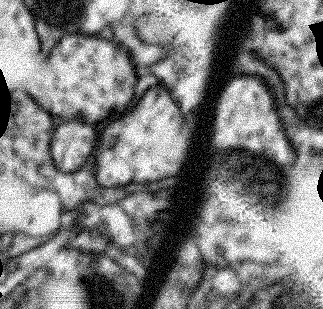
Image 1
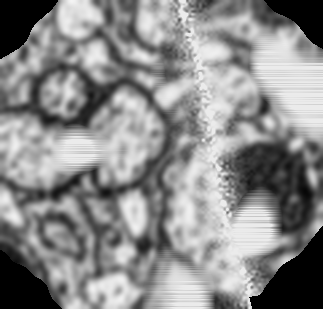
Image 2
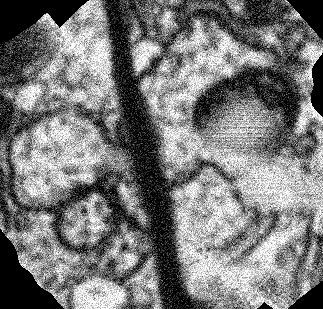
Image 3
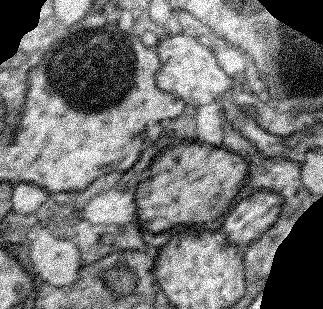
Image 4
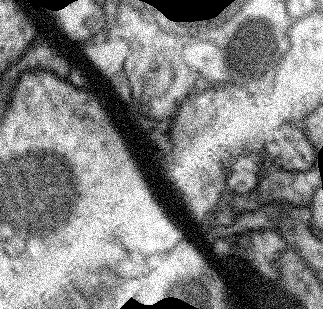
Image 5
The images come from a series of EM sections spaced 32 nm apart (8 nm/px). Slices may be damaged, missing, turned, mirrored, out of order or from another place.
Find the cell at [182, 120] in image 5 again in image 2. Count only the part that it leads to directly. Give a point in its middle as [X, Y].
[29, 152]

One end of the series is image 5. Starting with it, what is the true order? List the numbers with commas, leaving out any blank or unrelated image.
5, 1, 4, 2, 3

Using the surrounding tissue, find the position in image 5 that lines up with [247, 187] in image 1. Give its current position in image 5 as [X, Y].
[12, 194]

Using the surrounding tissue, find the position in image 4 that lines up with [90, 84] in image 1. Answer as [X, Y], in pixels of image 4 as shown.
[200, 268]

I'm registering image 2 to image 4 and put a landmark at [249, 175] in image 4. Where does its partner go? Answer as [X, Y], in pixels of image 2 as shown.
[111, 86]

